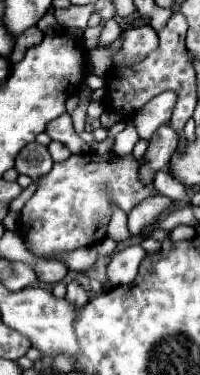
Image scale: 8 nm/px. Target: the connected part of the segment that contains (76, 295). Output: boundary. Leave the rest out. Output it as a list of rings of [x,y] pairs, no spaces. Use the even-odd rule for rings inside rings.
[[[69,282],[67,284],[67,296],[65,298],[69,298],[69,302],[73,302],[77,308],[83,308],[87,302],[89,302],[89,296],[87,296],[87,292],[83,290],[83,286],[79,284],[79,282]]]

